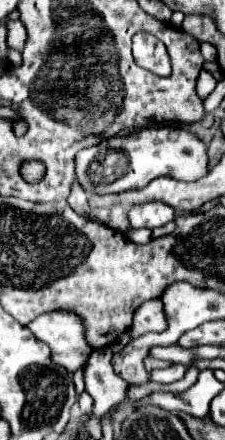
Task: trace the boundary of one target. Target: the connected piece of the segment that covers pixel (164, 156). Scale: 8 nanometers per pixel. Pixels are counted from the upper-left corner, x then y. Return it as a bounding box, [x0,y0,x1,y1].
[76,128,208,194]

